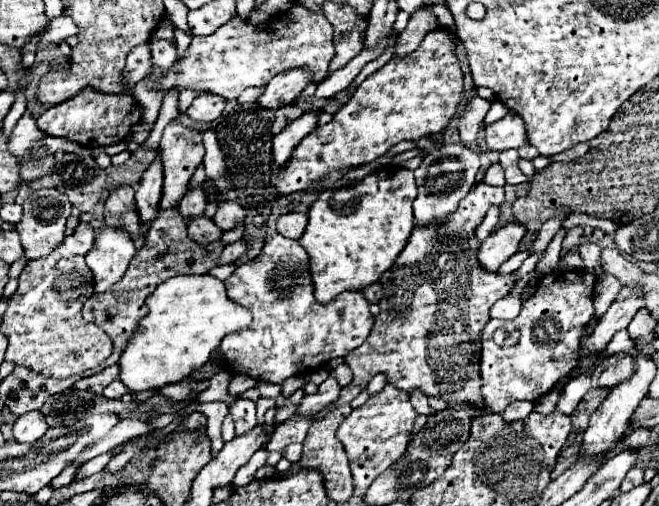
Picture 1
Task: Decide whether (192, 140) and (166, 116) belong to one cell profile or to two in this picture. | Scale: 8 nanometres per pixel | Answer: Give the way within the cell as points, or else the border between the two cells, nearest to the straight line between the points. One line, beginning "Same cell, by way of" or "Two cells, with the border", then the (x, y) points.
Two cells, with the border (157, 149), (159, 142), (161, 142), (163, 130), (165, 130), (167, 124), (169, 124), (169, 122), (177, 120)

